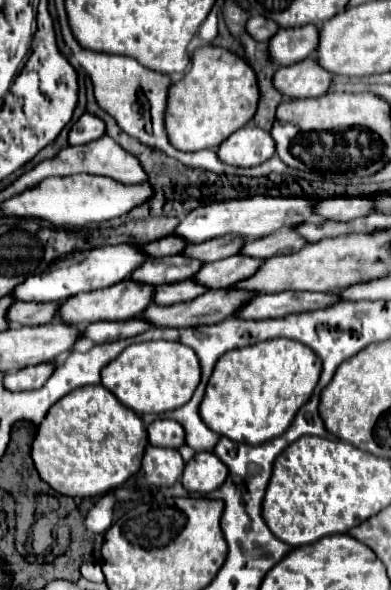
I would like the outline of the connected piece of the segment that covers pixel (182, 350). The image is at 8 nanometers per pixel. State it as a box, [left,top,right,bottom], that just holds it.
[101,341,201,413]

